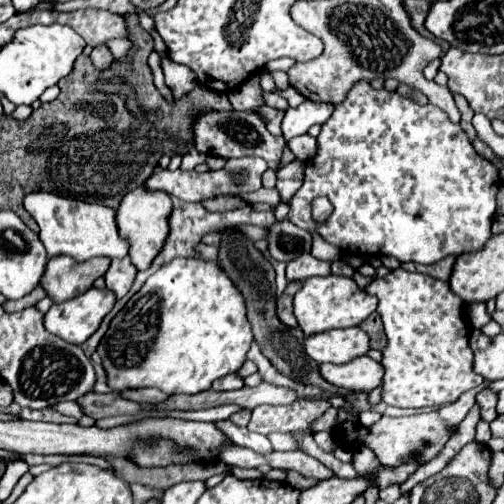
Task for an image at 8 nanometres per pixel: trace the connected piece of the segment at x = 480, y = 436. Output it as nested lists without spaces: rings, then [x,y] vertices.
[[[480,420],[476,427],[476,435],[475,440],[479,442],[480,444],[487,444],[487,442],[491,438],[491,431],[489,423]]]

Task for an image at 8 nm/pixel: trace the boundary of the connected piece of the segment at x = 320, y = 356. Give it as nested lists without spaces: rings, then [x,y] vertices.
[[[339,328],[325,334],[313,334],[305,340],[305,352],[317,364],[347,364],[353,358],[365,356],[371,350],[371,340],[361,328]]]

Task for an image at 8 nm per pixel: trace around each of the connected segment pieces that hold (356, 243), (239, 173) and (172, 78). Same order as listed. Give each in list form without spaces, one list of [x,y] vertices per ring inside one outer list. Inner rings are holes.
[[[357,82],[345,102],[337,104],[331,118],[323,124],[317,146],[317,156],[307,162],[305,182],[291,200],[289,220],[307,232],[317,232],[341,252],[389,254],[401,262],[433,264],[449,254],[459,256],[481,250],[491,238],[495,196],[501,186],[499,172],[475,152],[465,130],[453,124],[437,106],[419,106],[397,92],[373,90],[369,82]],[[319,196],[329,198],[333,204],[333,214],[323,224],[311,218],[311,202]]]
[[[231,158],[227,160],[227,166],[221,168],[221,170],[209,170],[209,172],[195,172],[195,170],[161,170],[157,174],[153,174],[149,180],[147,180],[147,188],[149,190],[163,190],[171,196],[177,196],[179,200],[183,202],[203,202],[203,200],[209,200],[209,198],[215,198],[215,196],[239,196],[239,194],[247,194],[247,192],[255,192],[261,188],[261,176],[263,172],[267,170],[267,164],[261,160],[261,158]]]
[[[166,56],[162,62],[162,69],[167,86],[171,86],[173,90],[177,90],[177,98],[181,98],[183,94],[191,92],[197,86],[197,78],[195,72],[187,66],[179,66],[175,62],[171,62],[170,58]]]

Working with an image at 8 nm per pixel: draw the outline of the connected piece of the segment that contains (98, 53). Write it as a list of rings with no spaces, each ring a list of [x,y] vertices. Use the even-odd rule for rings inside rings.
[[[107,44],[95,46],[93,52],[91,52],[91,60],[93,60],[93,64],[95,64],[97,70],[107,70],[115,62],[115,58],[113,58],[111,50],[107,48]]]

